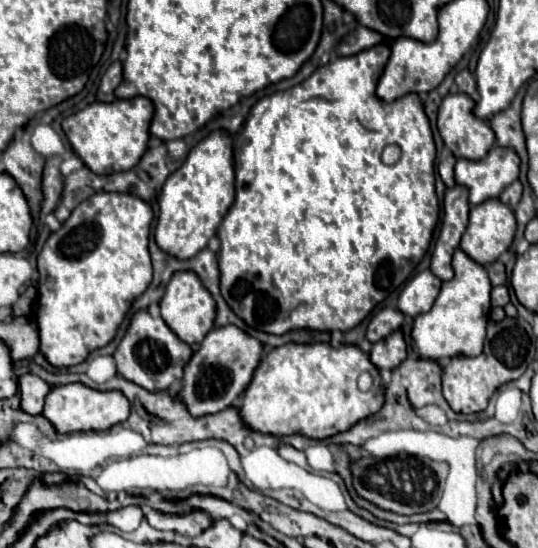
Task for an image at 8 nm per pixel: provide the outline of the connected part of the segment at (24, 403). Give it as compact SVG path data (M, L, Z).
M26 373L18 377L18 389L20 389L20 409L28 415L40 415L50 385L44 383L40 377Z

